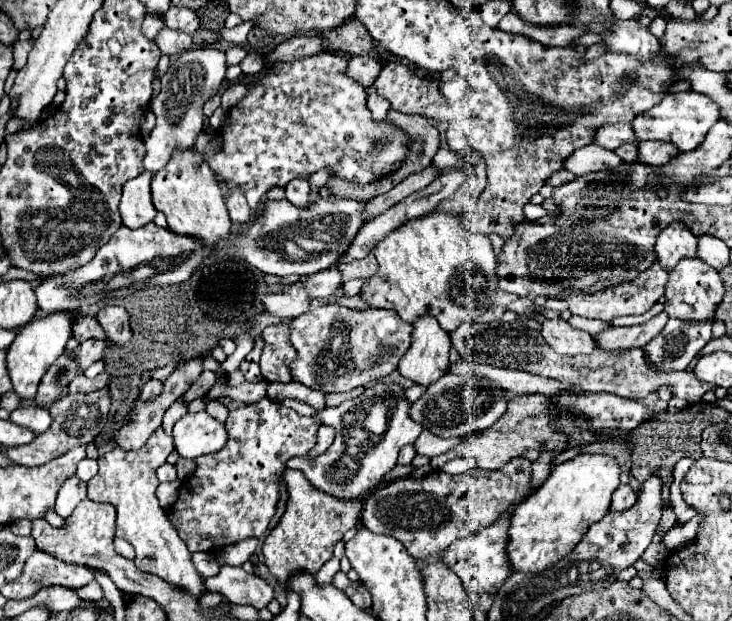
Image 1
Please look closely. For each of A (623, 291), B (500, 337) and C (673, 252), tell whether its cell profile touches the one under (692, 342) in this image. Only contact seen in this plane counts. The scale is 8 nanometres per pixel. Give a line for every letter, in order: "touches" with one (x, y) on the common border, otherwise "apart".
A: apart
B: touches (656, 364)
C: apart

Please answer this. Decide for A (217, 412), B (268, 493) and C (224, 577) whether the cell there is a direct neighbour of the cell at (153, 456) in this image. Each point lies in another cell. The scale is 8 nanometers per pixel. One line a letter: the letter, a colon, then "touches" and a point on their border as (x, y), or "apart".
A: apart
B: touches (177, 532)
C: touches (204, 584)

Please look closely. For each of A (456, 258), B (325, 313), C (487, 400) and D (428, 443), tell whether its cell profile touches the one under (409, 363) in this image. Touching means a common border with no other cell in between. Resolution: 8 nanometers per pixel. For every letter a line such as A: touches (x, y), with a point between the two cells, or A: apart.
A: touches (435, 319)
B: touches (408, 347)
C: touches (437, 380)
D: apart

